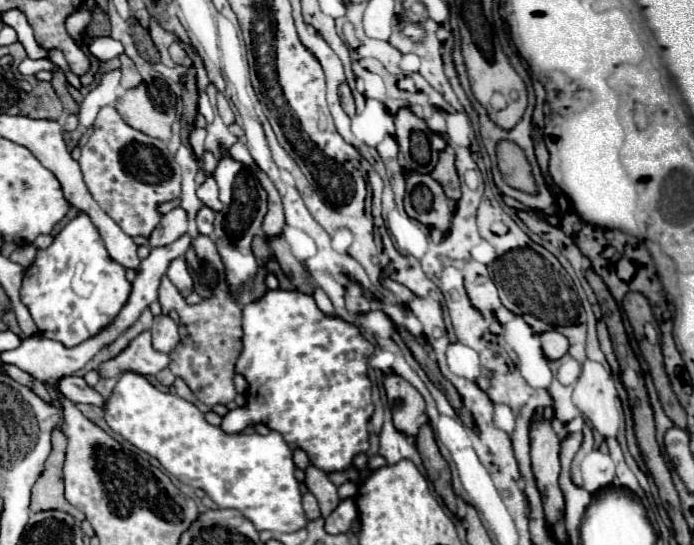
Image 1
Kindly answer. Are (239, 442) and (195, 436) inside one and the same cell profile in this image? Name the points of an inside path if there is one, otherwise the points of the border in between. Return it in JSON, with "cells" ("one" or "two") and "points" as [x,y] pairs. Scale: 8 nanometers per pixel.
{"cells":"one","points":[[221,452],[203,435]]}

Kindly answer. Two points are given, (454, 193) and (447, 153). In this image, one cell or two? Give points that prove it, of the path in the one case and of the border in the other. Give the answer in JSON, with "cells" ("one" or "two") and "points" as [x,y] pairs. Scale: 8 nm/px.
{"cells":"one","points":[[445,174]]}

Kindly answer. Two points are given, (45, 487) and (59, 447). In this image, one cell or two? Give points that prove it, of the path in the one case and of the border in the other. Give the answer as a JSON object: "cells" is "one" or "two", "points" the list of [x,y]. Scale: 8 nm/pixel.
{"cells":"one","points":[[50,467]]}

